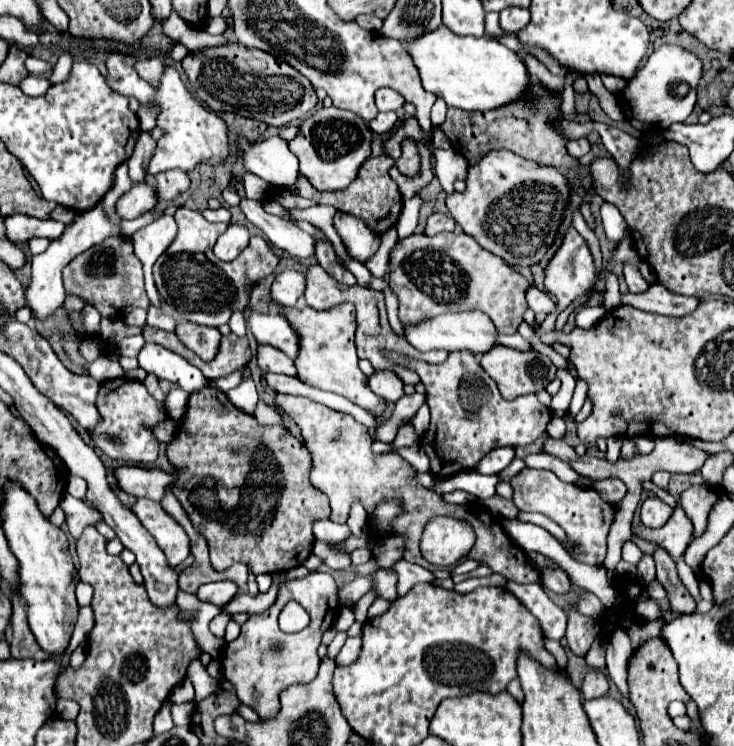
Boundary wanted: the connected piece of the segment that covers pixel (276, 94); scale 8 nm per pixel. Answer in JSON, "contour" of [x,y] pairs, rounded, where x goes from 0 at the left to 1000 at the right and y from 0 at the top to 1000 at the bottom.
{"contour":[[[322,56],[308,62],[256,70],[248,91],[275,134],[292,150],[322,150],[335,158],[362,164],[368,169],[392,169],[398,161],[414,161],[433,139],[431,123],[420,105],[401,94],[392,83],[373,78],[357,67],[341,67]]]}

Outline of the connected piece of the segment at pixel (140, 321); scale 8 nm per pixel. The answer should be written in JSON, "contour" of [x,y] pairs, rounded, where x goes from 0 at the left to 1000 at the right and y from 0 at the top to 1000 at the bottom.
{"contour":[[[183,413],[172,426],[169,432],[174,437],[196,437],[199,434],[199,416],[196,413]]]}

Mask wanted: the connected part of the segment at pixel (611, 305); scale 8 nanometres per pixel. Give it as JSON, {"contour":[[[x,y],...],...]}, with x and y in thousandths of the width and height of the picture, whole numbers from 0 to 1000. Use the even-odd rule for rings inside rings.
{"contour":[[[834,365],[826,366],[826,394],[823,401],[823,412],[826,417],[831,418],[831,416],[839,414],[846,409],[845,403],[845,390],[841,370]]]}

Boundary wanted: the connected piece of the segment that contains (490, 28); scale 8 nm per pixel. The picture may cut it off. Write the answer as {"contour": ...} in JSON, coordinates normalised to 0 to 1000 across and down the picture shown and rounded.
{"contour":[[[665,16],[665,19],[662,19],[661,42],[662,48],[670,48],[670,51],[687,51],[687,48],[695,48],[692,43],[687,43],[687,40],[681,38],[678,16]]]}

